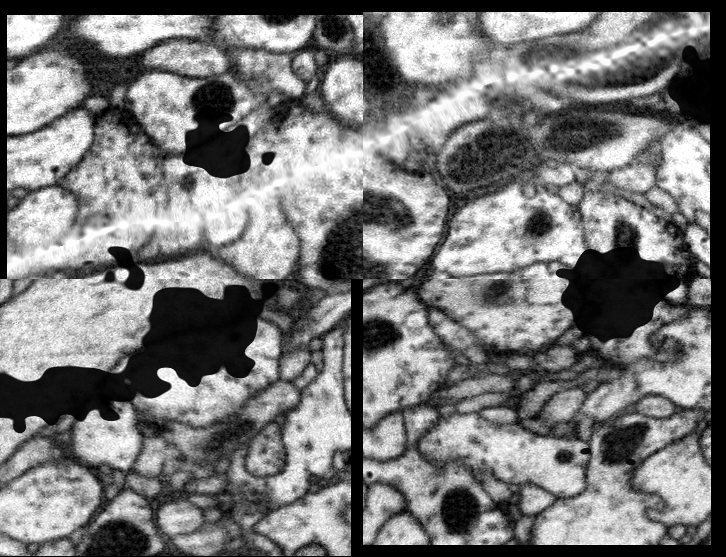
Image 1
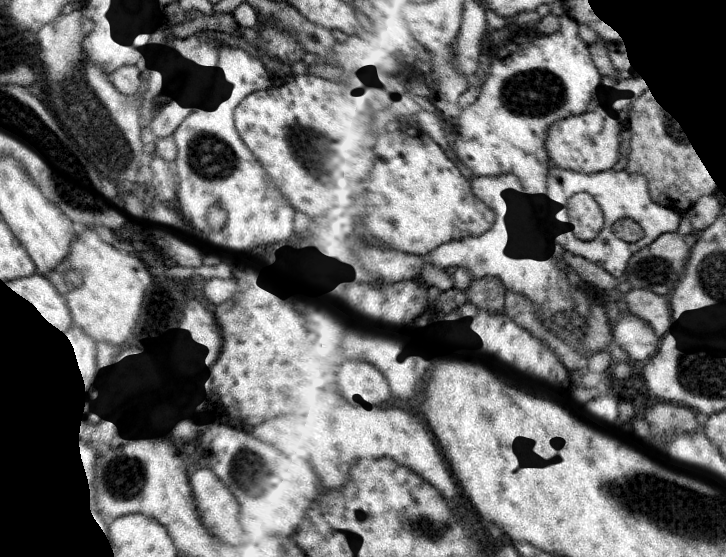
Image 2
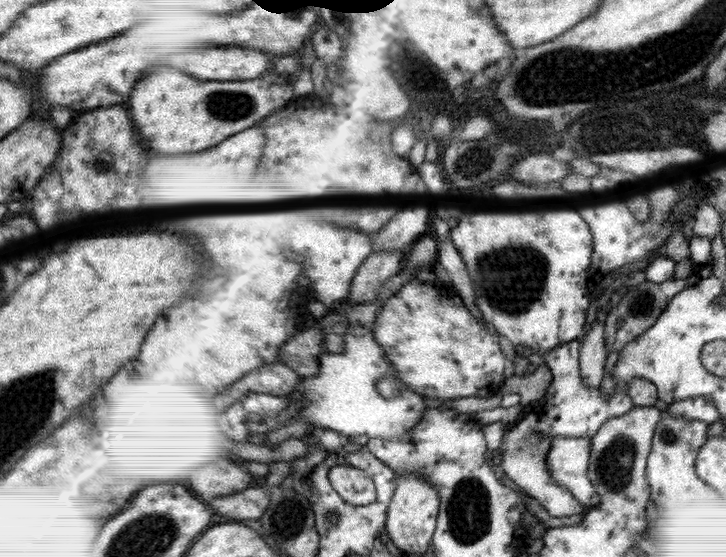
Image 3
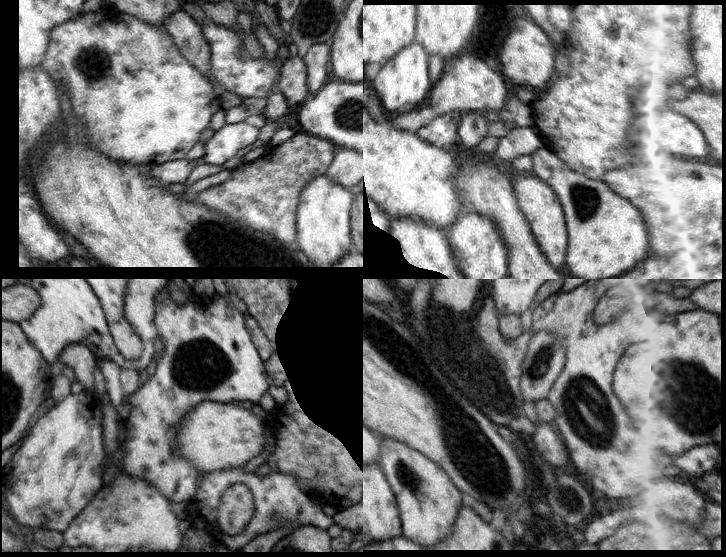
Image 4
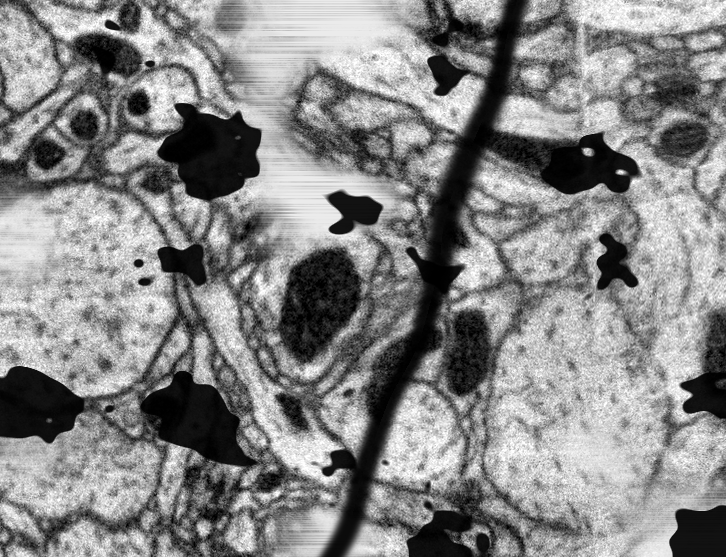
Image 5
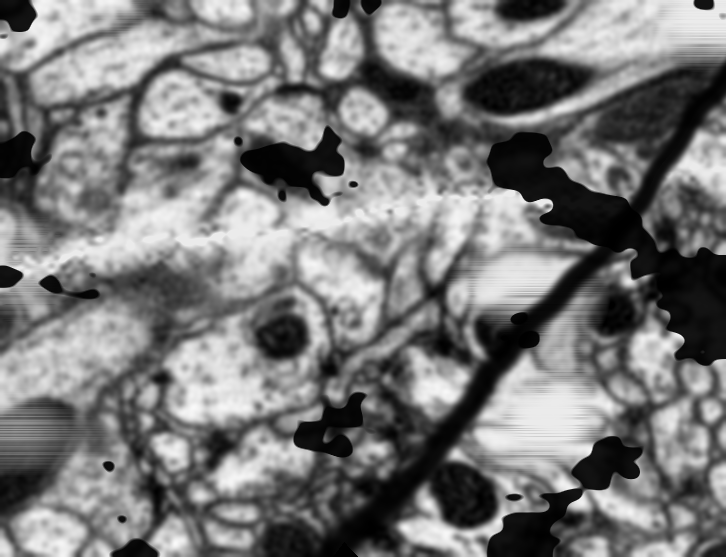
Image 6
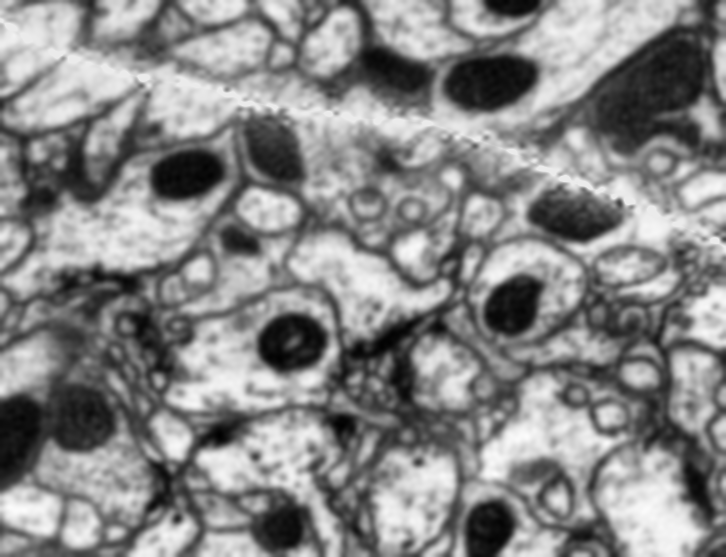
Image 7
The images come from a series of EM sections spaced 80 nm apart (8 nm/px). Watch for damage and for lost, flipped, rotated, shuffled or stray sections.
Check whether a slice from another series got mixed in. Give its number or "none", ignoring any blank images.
5

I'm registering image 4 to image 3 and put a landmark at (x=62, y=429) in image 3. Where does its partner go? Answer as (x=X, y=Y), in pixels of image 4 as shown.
(x=226, y=205)

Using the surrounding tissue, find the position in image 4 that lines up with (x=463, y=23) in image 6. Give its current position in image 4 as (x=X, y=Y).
(x=445, y=536)

